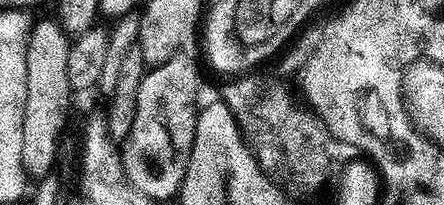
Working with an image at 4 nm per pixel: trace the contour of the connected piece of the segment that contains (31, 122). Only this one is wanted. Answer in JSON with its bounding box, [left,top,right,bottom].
[22,19,74,178]

